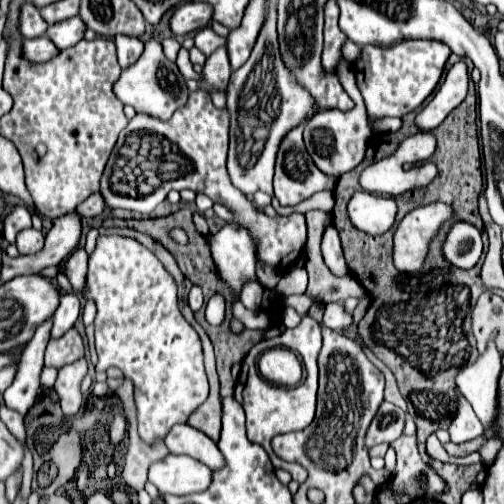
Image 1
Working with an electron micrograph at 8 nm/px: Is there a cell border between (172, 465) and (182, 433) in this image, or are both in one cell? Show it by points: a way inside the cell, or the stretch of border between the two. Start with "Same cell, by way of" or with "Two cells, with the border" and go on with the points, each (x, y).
Two cells, with the border (170, 453), (187, 455), (194, 458), (196, 461), (208, 466), (212, 472)

